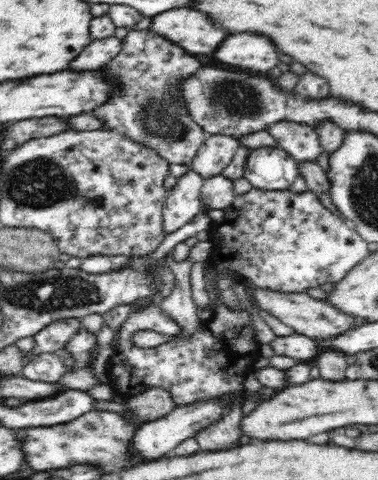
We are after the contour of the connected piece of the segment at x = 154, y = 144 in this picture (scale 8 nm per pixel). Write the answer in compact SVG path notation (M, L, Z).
M130 29L123 39L122 50L104 67L107 78L117 78L121 82L122 90L118 96L108 100L104 106L91 112L94 117L98 117L106 129L120 132L123 136L144 144L154 149L158 155L162 156L170 165L181 164L189 166L196 157L201 144L208 138L206 132L198 127L198 124L191 120L186 111L183 100L173 98L170 92L178 84L178 80L185 79L194 74L200 68L200 62L192 55L186 52L178 44L168 40L165 36L160 36L151 30Z

